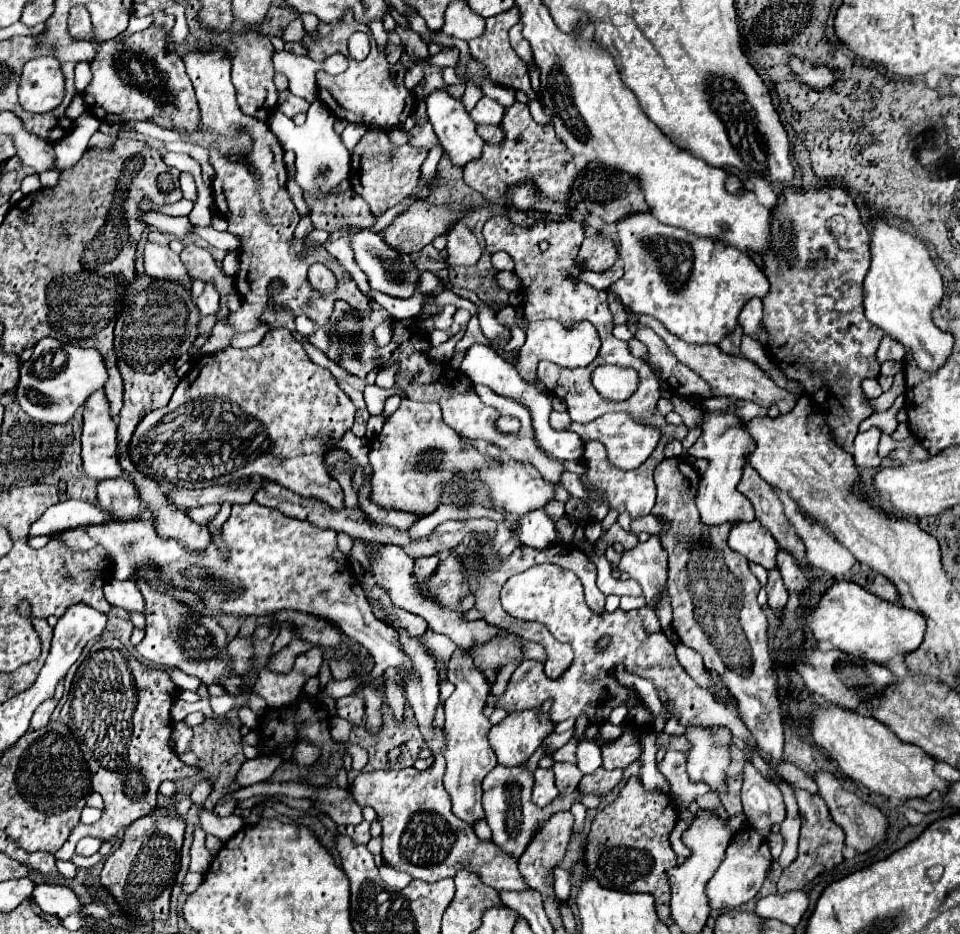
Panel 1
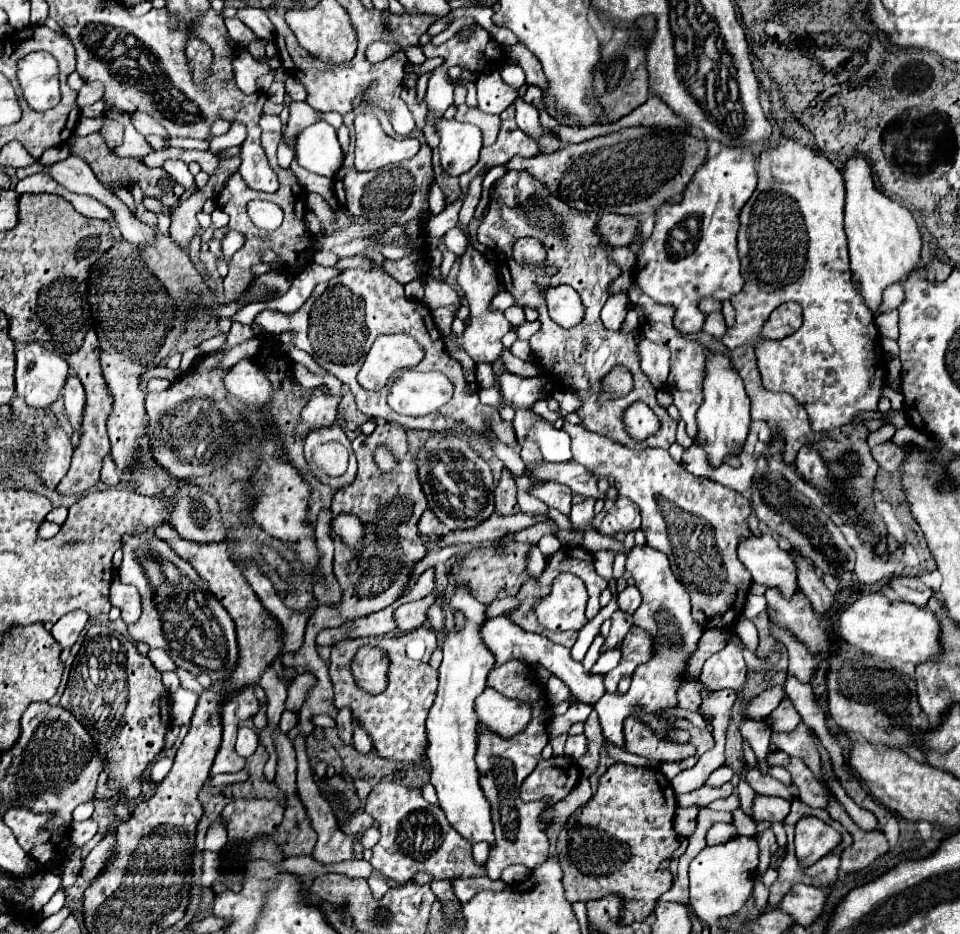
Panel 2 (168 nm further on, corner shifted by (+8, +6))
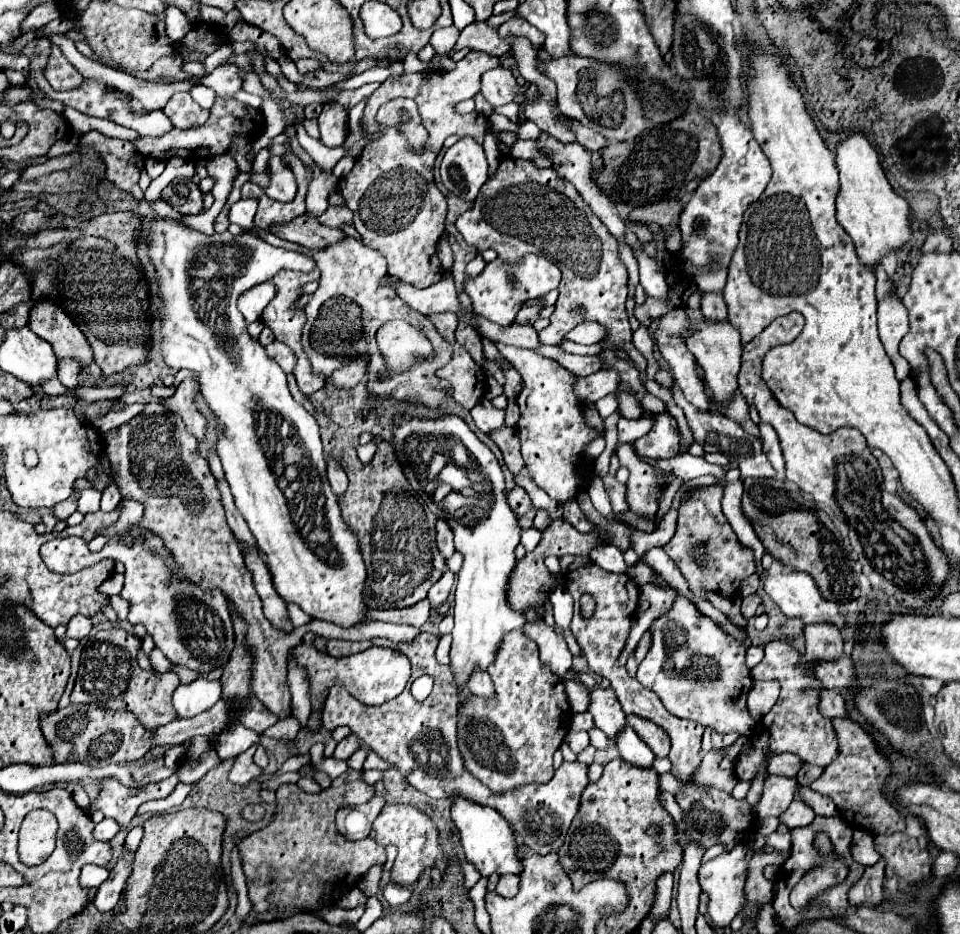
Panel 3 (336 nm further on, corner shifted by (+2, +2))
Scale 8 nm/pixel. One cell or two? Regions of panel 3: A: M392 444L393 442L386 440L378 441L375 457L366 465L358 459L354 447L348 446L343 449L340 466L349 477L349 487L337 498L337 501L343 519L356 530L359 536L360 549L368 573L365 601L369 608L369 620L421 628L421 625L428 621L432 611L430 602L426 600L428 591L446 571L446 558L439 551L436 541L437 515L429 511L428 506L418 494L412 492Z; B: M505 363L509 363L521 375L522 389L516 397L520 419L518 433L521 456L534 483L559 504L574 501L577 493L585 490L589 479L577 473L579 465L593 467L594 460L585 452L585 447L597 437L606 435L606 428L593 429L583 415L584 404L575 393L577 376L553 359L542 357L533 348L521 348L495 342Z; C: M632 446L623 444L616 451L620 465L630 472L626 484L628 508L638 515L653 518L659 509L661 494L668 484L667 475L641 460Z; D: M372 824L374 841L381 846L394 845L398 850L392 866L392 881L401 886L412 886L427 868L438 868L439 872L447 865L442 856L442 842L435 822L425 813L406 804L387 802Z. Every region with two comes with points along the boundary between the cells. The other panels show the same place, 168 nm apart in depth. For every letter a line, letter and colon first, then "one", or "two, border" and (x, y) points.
A: two, border (425, 599), (423, 598), (414, 604), (399, 608), (374, 608), (369, 610)
B: one
C: one
D: one

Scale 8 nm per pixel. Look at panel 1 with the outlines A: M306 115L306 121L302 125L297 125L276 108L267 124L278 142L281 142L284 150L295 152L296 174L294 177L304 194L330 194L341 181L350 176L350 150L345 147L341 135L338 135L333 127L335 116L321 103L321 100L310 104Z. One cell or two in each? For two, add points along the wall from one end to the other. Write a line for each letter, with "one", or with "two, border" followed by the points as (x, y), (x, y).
A: one

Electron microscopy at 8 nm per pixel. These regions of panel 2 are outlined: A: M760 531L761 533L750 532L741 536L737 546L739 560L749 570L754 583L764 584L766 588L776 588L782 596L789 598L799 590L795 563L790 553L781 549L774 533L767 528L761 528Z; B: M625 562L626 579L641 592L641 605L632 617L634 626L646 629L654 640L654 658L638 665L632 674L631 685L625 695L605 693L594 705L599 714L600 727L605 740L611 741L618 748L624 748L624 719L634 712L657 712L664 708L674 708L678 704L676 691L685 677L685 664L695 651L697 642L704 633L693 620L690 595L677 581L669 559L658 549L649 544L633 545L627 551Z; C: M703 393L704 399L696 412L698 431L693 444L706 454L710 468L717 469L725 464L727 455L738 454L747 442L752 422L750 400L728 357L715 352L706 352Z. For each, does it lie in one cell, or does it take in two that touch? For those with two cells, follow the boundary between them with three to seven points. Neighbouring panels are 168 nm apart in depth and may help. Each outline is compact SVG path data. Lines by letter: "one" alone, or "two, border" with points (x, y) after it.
A: one
B: one
C: one

